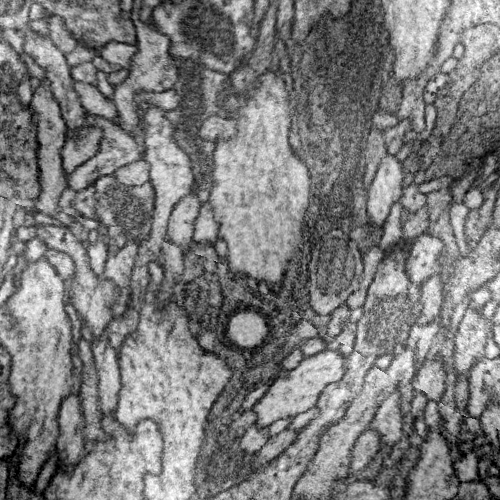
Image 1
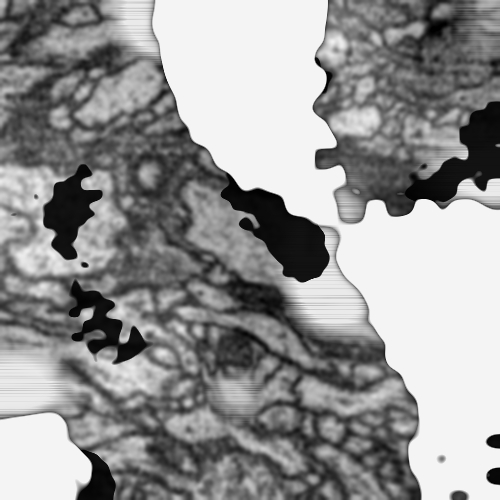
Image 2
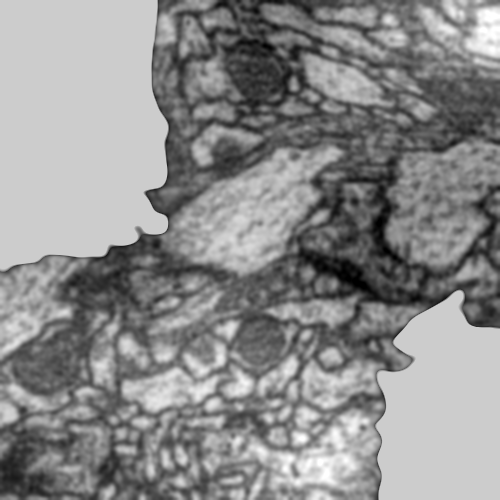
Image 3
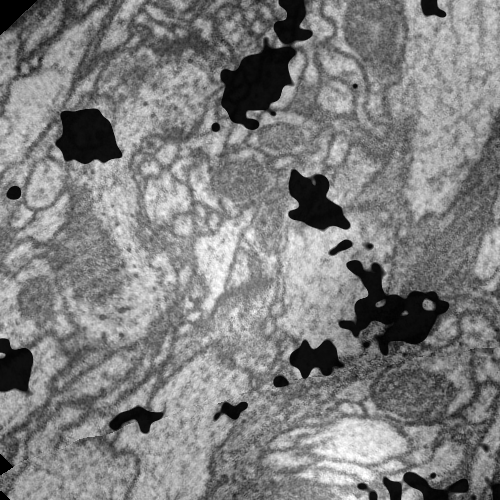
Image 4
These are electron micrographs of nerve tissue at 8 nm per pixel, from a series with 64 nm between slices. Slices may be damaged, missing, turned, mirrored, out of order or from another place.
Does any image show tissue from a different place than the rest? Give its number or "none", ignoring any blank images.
none

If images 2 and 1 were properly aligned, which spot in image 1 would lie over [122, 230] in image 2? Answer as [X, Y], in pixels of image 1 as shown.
[178, 335]

